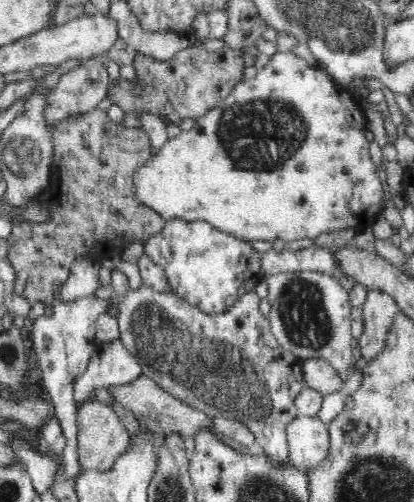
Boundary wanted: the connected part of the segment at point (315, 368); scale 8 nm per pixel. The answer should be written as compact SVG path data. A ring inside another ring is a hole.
M322 357L303 359L301 373L304 374L305 386L323 395L341 390L344 384L336 369Z

